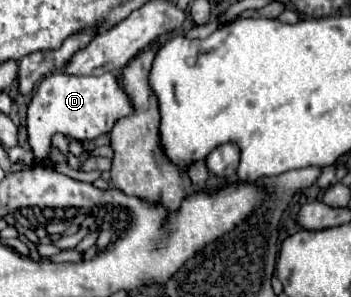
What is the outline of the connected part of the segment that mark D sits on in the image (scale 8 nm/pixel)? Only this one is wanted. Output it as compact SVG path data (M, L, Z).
M57 71L43 77L27 109L29 145L39 159L45 159L51 147L51 137L55 133L63 133L79 141L91 141L103 133L109 133L121 117L127 117L131 113L133 103L121 87L119 73L107 71L95 77L95 75L69 75Z

